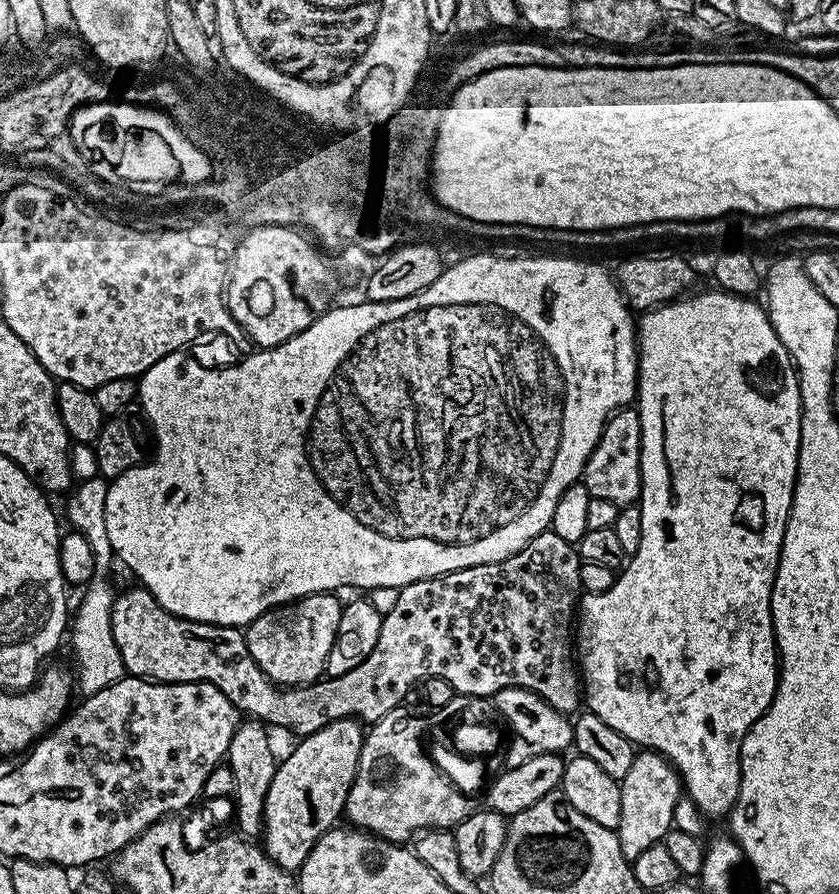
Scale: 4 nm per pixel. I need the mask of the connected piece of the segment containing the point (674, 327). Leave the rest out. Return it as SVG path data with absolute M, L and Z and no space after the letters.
M715 290L716 292L700 292L697 296L685 295L683 298L674 300L670 304L661 304L658 308L645 311L644 317L638 320L638 351L640 354L640 375L638 377L638 411L642 422L642 490L638 507L642 514L642 542L638 550L627 561L626 567L617 575L614 586L602 594L588 594L583 597L578 608L578 635L574 644L578 649L578 671L582 677L582 692L586 697L587 711L594 713L606 726L614 726L618 734L622 734L634 746L644 750L657 752L659 756L668 759L677 774L683 791L696 803L696 808L704 816L727 817L732 811L734 802L738 798L740 789L740 747L750 730L750 726L770 706L770 702L776 693L776 677L778 675L778 653L776 651L776 635L772 629L772 587L780 561L782 542L788 525L788 515L792 509L792 495L796 489L796 467L800 457L800 378L796 374L796 366L792 355L782 346L774 326L770 322L765 305L755 304L755 299L747 296L737 296L734 292Z

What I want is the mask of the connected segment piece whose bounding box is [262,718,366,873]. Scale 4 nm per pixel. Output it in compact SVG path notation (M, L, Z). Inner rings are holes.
M355 718L330 722L322 730L303 737L288 757L276 765L274 782L266 790L262 847L272 861L295 873L306 862L310 850L341 819L350 786L356 777L365 729Z

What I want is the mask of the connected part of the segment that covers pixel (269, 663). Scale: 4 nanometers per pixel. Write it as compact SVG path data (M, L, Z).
M315 592L313 596L303 596L266 610L243 629L250 658L258 662L260 669L275 684L314 684L325 675L330 646L334 646L338 622L342 618L342 600L338 597L339 595L330 592Z

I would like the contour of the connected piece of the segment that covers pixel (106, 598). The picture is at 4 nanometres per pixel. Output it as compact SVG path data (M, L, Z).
M97 476L92 479L81 481L68 495L67 495L67 502L66 502L66 516L71 523L70 526L75 530L81 533L86 540L88 540L91 550L93 552L93 576L89 578L88 582L86 583L86 587L83 589L84 596L81 595L79 597L79 604L74 611L74 615L71 617L70 620L70 640L72 636L72 652L74 655L76 655L76 672L74 668L74 676L75 679L78 681L78 688L81 693L83 693L84 696L93 696L94 694L98 694L98 690L102 690L106 686L110 686L114 682L118 682L121 680L123 676L125 676L124 671L124 663L122 662L122 654L118 654L118 642L114 642L114 630L112 629L112 601L114 599L114 591L112 592L112 588L114 589L113 581L110 579L110 572L108 576L108 567L111 566L111 564L114 564L114 553L112 551L112 547L110 546L110 538L107 533L106 529L106 516L105 516L105 506L106 506L106 494L108 493L108 485L109 481L105 477Z

